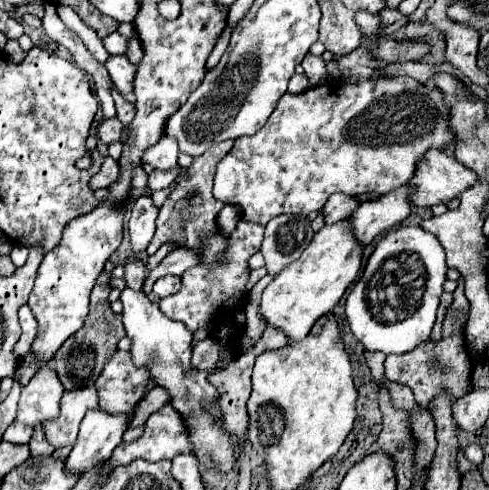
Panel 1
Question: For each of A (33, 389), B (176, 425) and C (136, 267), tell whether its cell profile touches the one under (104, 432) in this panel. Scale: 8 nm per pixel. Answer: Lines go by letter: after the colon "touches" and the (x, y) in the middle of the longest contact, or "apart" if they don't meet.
A: apart
B: touches (111, 452)
C: apart

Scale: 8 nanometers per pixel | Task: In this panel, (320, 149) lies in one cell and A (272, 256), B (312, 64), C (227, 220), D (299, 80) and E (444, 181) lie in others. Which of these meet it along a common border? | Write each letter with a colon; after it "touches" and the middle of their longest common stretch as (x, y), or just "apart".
A: touches (283, 214)
B: touches (320, 83)
C: touches (236, 206)
D: touches (299, 92)
E: touches (419, 160)

